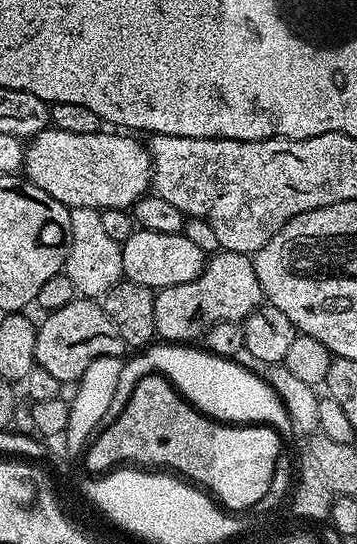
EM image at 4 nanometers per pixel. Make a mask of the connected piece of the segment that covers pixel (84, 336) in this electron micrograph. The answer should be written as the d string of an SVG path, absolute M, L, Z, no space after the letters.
M88 297L75 298L63 305L63 309L48 312L37 329L36 366L51 373L62 385L76 384L93 361L103 357L121 357L126 351L123 337L119 337L119 329L111 325L111 317L107 317L104 306Z

